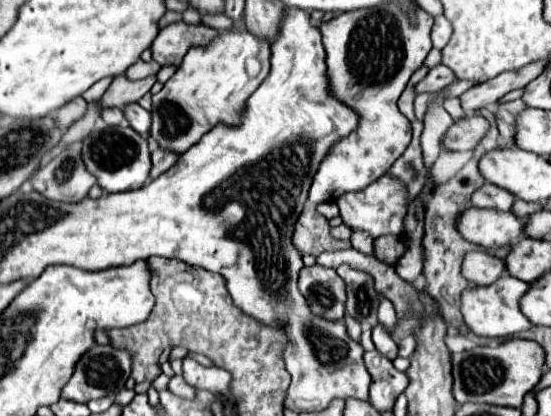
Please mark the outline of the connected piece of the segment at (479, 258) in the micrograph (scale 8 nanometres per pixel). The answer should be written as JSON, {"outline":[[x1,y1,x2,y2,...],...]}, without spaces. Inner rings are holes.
{"outline":[[485,250,467,252,461,264,461,274,475,286,489,286,505,272,503,260,491,256]]}

